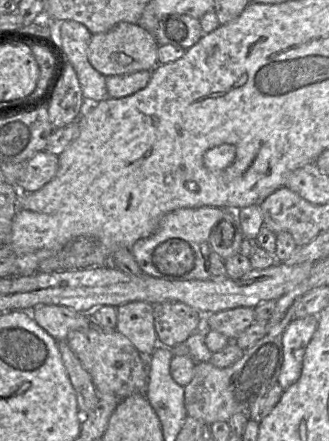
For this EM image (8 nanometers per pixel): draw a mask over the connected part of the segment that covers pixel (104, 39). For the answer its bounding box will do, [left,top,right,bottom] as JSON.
[87,22,158,77]

